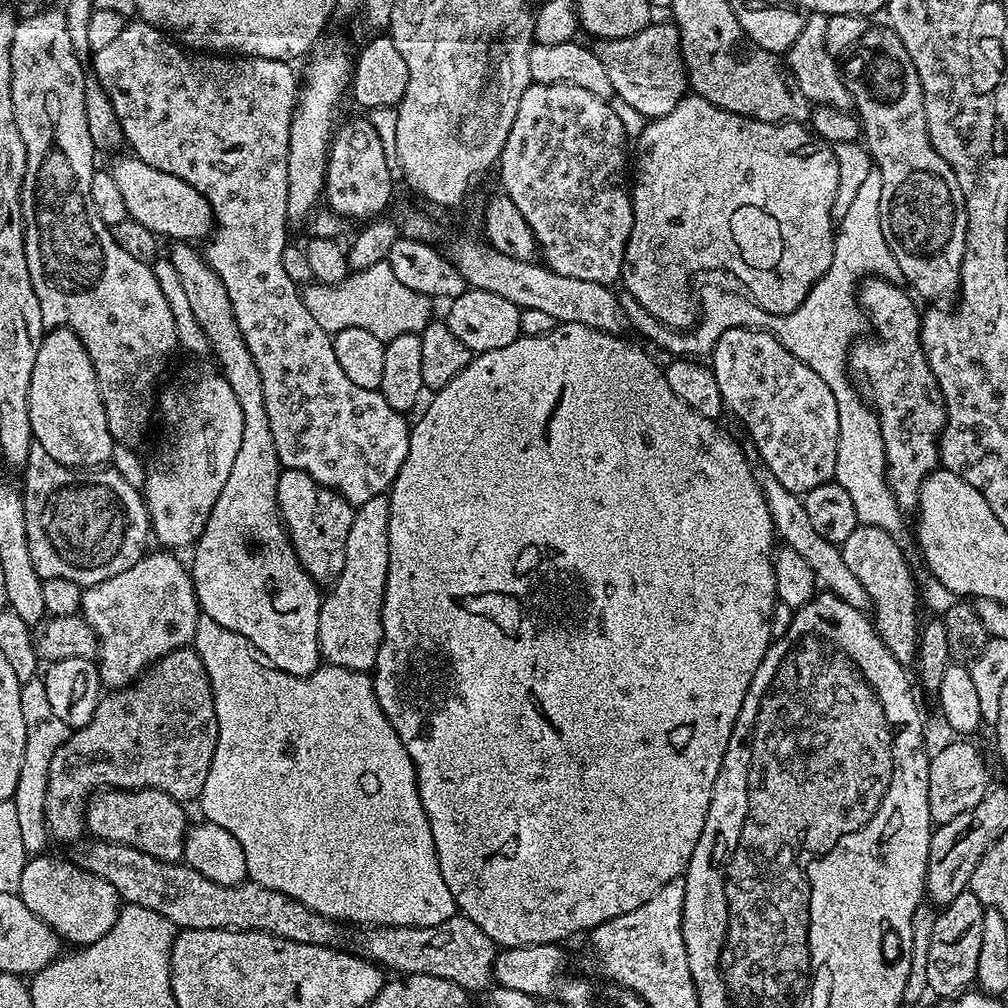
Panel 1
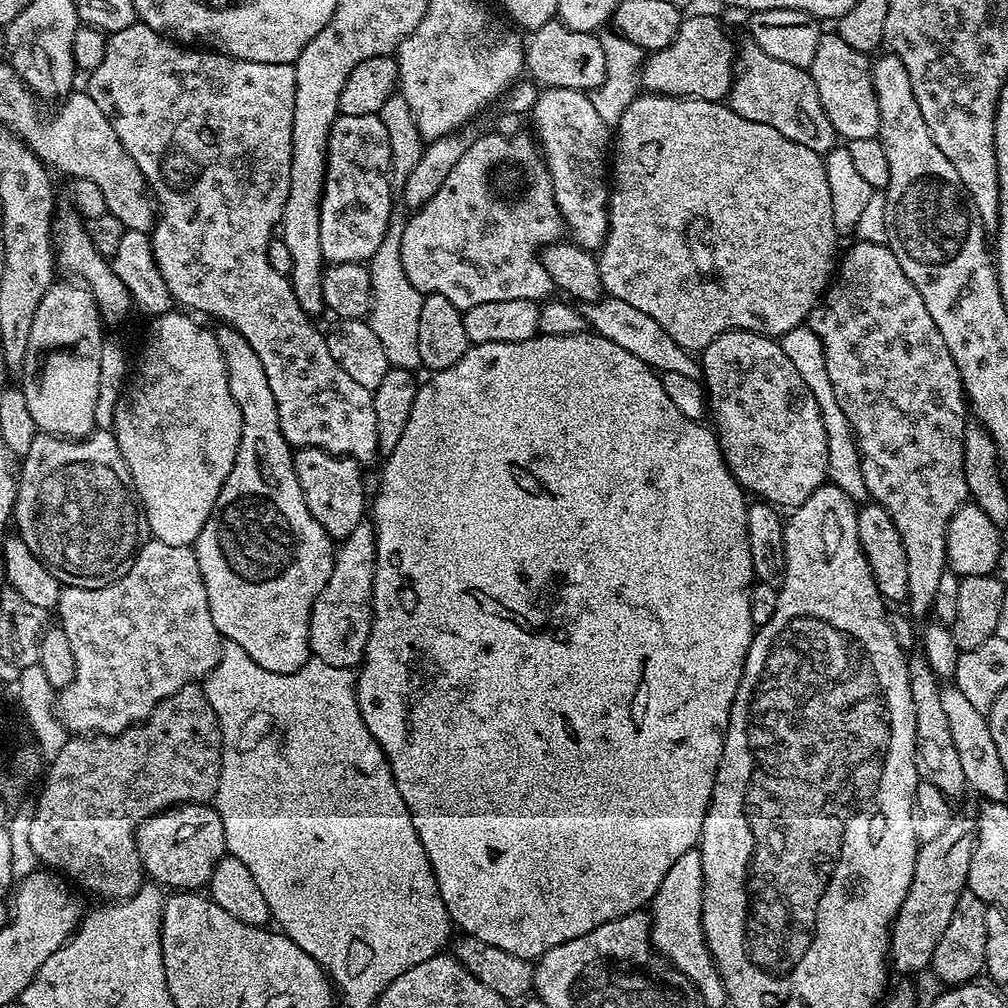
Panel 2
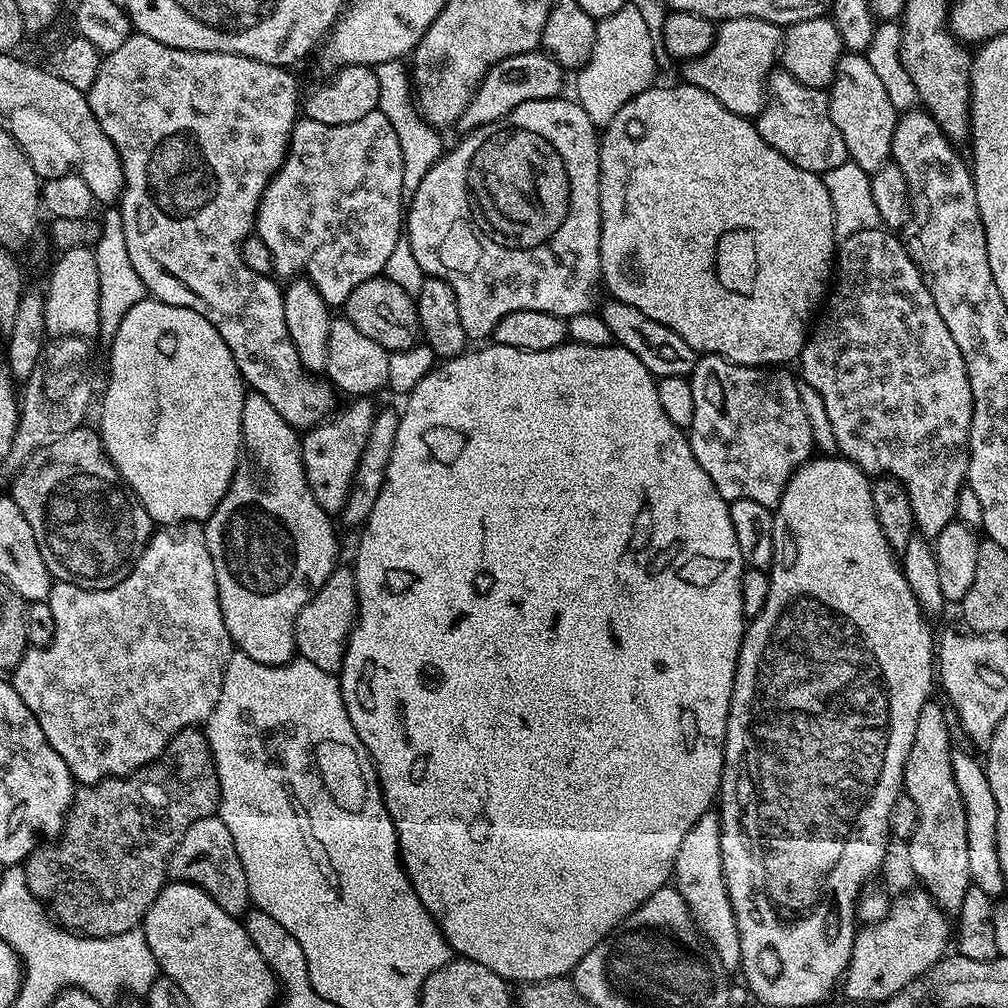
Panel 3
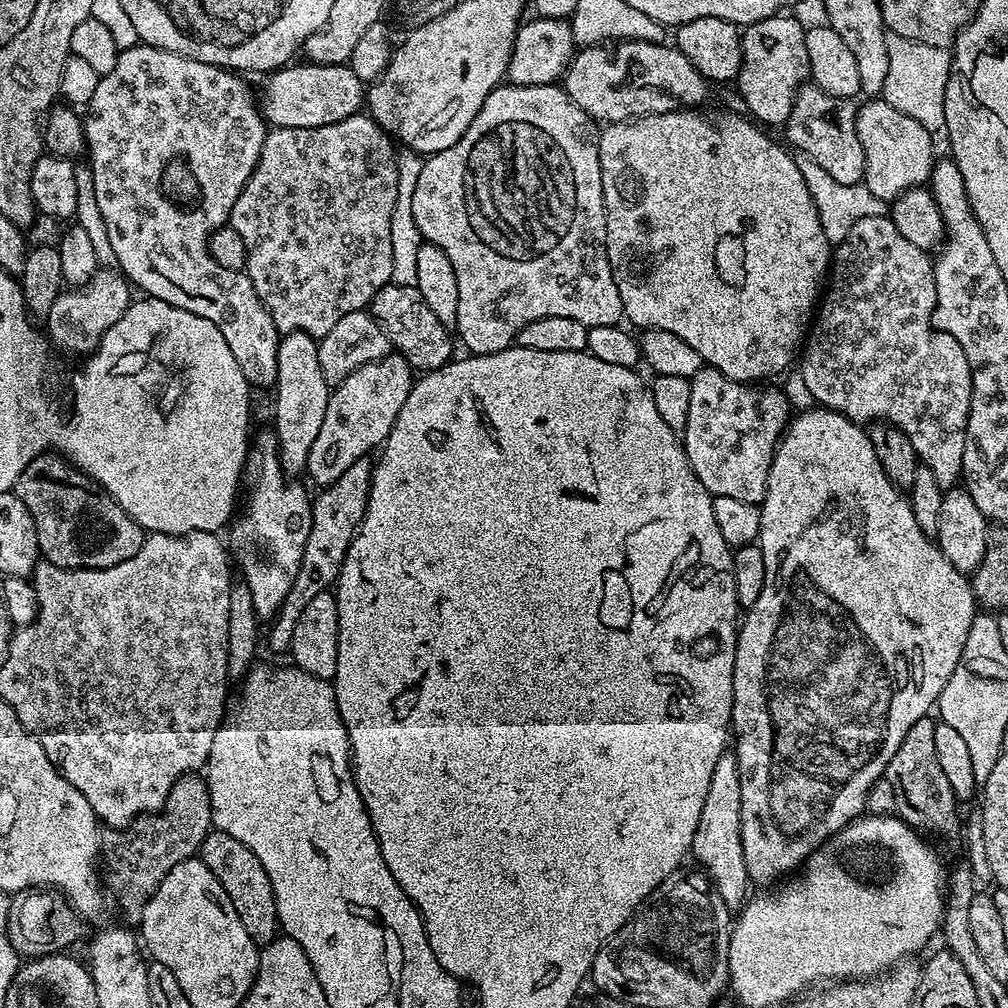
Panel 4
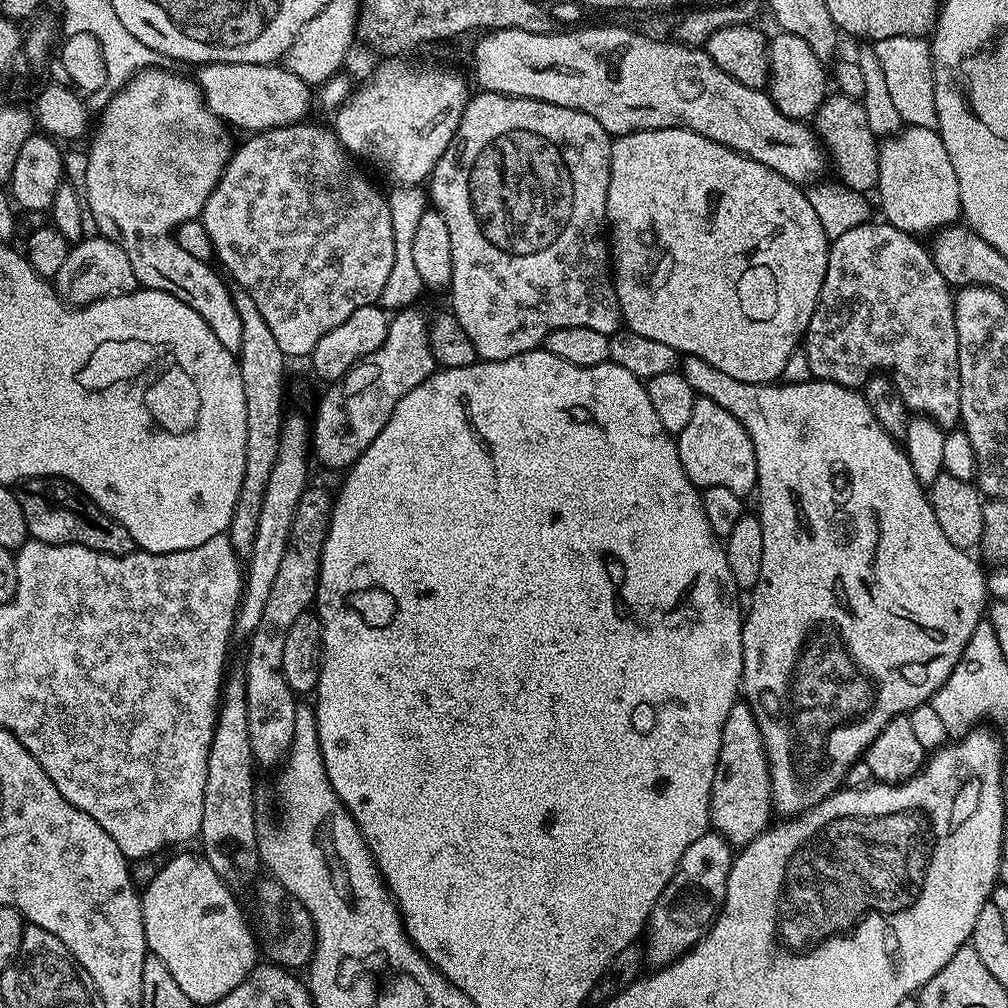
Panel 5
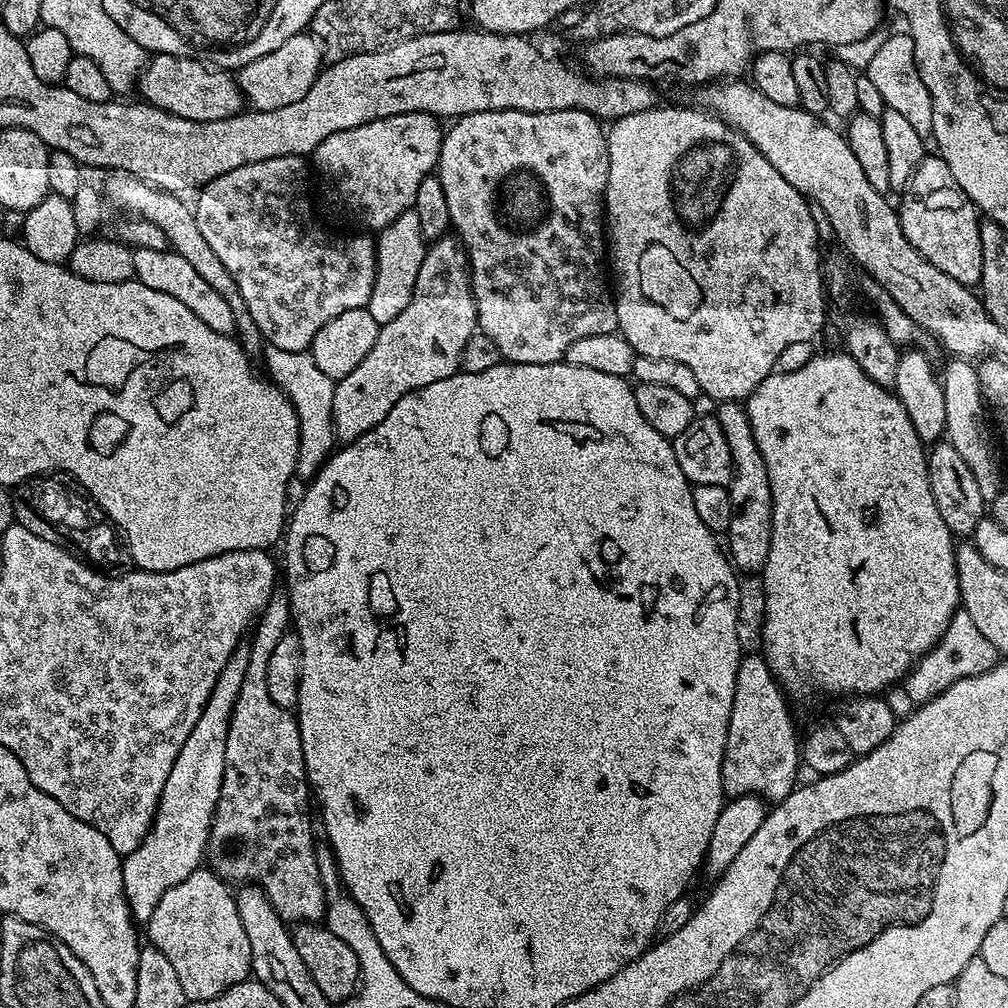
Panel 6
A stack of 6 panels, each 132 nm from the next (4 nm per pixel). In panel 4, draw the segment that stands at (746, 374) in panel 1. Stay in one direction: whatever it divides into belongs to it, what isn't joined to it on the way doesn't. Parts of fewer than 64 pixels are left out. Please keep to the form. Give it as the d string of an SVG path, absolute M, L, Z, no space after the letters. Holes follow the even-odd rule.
M701 366L690 379L690 418L686 418L682 443L694 474L713 496L763 504L776 445L793 415L787 394L752 382L728 380L711 366Z

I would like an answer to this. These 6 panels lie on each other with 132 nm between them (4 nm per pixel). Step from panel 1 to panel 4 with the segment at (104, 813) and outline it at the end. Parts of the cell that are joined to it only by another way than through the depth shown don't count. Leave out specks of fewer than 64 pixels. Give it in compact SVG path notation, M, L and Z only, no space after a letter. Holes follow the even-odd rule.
M209 831L207 838L200 845L198 858L222 882L226 890L226 898L234 906L236 917L242 922L246 934L250 934L253 945L263 946L276 939L278 925L276 923L276 907L270 880L266 878L266 870L262 870L262 862L254 858L254 854L238 838L230 838L230 834Z

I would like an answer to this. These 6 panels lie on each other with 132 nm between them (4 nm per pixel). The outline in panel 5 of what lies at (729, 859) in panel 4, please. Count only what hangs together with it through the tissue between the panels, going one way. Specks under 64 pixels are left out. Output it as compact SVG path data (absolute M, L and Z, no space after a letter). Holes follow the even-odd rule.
M738 702L732 707L726 718L726 726L722 726L722 746L718 754L718 766L714 770L714 786L710 790L708 819L711 827L719 832L729 844L743 846L769 827L770 819L768 820L768 818L773 814L768 751L764 749L762 734L758 730L758 722L754 718L750 706L746 702Z

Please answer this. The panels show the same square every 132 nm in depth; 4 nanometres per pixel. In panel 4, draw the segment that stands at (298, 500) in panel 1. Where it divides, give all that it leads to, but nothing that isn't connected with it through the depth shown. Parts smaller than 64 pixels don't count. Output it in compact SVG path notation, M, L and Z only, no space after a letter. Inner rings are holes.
M389 354L383 356L378 362L370 362L354 374L350 374L341 384L335 385L331 389L326 406L326 418L322 418L322 426L318 429L318 438L314 438L314 446L310 446L310 458L306 476L316 483L316 486L327 486L338 482L350 466L354 466L356 460L365 459L369 455L368 451L379 449L396 421L398 410L402 410L402 402L410 394L414 383L414 369L408 365L408 359L399 354Z

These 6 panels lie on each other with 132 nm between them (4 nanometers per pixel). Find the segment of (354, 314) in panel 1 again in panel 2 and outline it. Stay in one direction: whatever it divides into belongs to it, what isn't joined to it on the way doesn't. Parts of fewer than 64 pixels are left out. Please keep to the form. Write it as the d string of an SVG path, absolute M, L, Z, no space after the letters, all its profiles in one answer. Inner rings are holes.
M399 223L389 224L382 238L382 246L374 253L367 265L372 279L372 306L370 323L374 334L378 334L378 342L382 342L382 350L386 350L386 358L393 368L416 370L421 367L418 358L418 314L422 314L424 296L406 278L406 270L402 266L402 234L403 227Z

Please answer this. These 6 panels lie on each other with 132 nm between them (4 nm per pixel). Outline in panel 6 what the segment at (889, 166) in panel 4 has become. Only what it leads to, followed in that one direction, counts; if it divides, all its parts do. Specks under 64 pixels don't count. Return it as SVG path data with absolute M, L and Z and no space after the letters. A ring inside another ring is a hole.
M938 154L925 155L924 161L914 170L914 178L903 193L904 201L898 204L902 234L942 274L950 274L958 282L969 286L979 285L982 274L981 213L976 204L958 186L958 178L950 174L950 166Z

